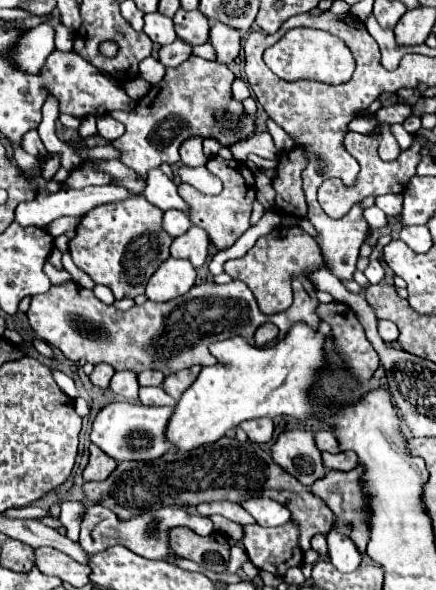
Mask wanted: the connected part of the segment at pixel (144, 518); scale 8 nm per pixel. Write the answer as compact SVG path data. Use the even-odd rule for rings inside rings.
M101 505L89 507L85 509L83 521L81 521L81 539L79 545L83 547L83 551L87 553L99 553L111 545L123 545L127 549L131 549L133 553L147 557L147 559L155 559L155 561L169 561L169 557L179 557L173 553L173 549L169 547L169 531L173 527L187 527L193 529L197 535L211 535L215 531L211 519L201 517L201 515L191 515L187 511L183 511L181 507L161 507L157 511L143 511L127 521L119 519L111 509L105 509ZM89 525L93 525L93 529L89 531Z

